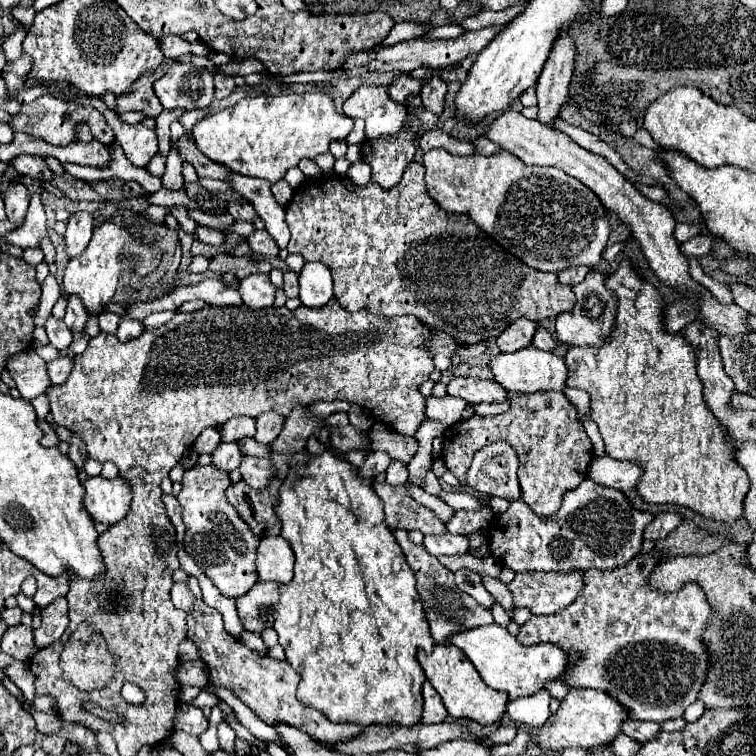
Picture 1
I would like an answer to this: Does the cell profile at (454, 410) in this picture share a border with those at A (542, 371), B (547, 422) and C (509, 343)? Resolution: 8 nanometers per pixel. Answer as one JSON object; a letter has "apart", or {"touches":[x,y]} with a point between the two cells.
{"A":"apart","B":{"touches":[453,423]},"C":"apart"}

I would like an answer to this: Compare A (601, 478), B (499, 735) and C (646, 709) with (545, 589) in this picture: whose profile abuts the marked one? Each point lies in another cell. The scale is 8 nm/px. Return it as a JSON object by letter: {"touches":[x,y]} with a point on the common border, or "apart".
{"A":"apart","B":"apart","C":{"touches":[566,605]}}

